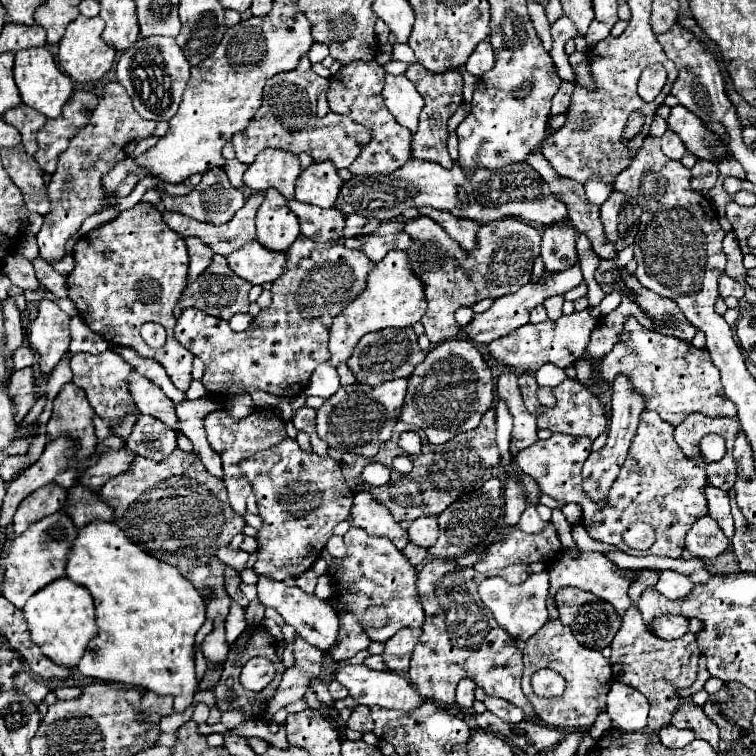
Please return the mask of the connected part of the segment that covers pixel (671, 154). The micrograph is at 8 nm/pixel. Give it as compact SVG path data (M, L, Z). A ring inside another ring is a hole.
M666 131L664 137L662 137L662 153L668 157L668 159L682 159L682 155L686 153L686 147L684 143L678 139L678 135L674 135L674 131Z

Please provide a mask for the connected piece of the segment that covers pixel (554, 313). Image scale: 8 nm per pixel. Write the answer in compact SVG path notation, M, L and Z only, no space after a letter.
M560 295L558 297L550 297L550 299L544 301L544 307L546 307L548 317L552 321L556 321L562 315L562 303L564 303L564 297L560 297Z

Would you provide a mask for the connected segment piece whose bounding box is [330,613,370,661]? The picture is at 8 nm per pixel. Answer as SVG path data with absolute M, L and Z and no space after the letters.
M351 613L344 614L340 620L342 624L340 641L334 647L334 651L330 651L334 661L350 659L352 655L356 655L358 651L362 651L362 649L366 649L370 645L368 635L364 633L364 629Z

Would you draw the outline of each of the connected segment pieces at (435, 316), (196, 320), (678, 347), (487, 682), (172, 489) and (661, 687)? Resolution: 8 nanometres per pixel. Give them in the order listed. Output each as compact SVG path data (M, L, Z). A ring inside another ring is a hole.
M416 217L404 223L404 231L414 239L408 247L408 255L416 275L426 285L428 311L422 317L424 331L432 343L442 343L458 335L454 311L462 305L474 305L486 297L502 297L518 291L530 281L530 267L540 255L542 231L514 217L486 223L478 231L478 247L464 251L448 233L428 217ZM450 255L456 255L458 267L450 263Z
M298 235L298 239L288 249L288 261L284 267L284 273L272 283L272 303L270 307L262 309L250 323L250 327L242 333L236 333L230 329L230 325L220 319L206 315L198 309L186 309L180 319L176 321L174 335L176 339L192 351L192 355L200 357L206 365L202 385L206 387L206 393L210 397L216 397L218 403L224 407L230 403L236 395L248 393L248 387L278 395L278 397L296 397L304 391L306 383L310 381L310 375L314 369L328 359L328 331L338 313L342 313L350 301L354 301L356 295L360 295L366 287L368 273L372 271L374 261L364 255L364 251L348 249L342 243L328 243L320 245L304 235Z
M636 319L626 321L622 341L616 343L614 349L598 361L598 379L594 381L594 385L610 387L618 375L626 375L630 379L632 389L644 397L648 411L656 411L664 421L668 421L674 427L678 423L682 423L694 411L704 413L704 415L736 415L734 403L730 403L730 399L726 399L726 395L722 391L720 371L718 371L718 367L714 367L714 363L710 363L710 355L706 349L698 349L692 343L686 343L678 337L668 337L668 335L650 331L650 329L642 327Z
M434 559L420 569L416 589L426 621L422 625L424 633L412 653L410 681L424 699L436 701L438 705L454 705L458 681L470 677L486 695L502 697L520 707L526 717L532 717L534 707L520 689L522 649L516 645L516 639L490 617L488 607L478 599L478 585L482 579L484 575L472 567L462 567L450 559Z
M174 451L162 463L146 457L136 457L128 471L112 477L102 489L100 499L114 509L114 523L126 533L126 537L142 547L148 555L174 565L206 599L208 619L214 621L214 631L206 635L202 651L208 663L218 663L220 671L206 671L198 689L210 689L218 683L222 665L228 655L228 643L224 637L224 619L230 609L230 595L224 589L226 565L216 557L220 547L226 547L230 539L244 531L246 523L234 515L226 485L222 479L212 477L196 453ZM176 543L176 545L170 545Z
M630 609L622 617L622 627L616 633L612 641L612 667L614 667L614 677L622 683L634 685L650 703L650 715L648 715L648 727L652 731L660 731L662 727L670 725L672 713L680 705L680 689L686 689L694 683L696 671L698 671L698 657L700 649L696 645L696 635L686 633L680 639L666 641L660 639L652 633L642 623L642 617L638 615L638 609Z

